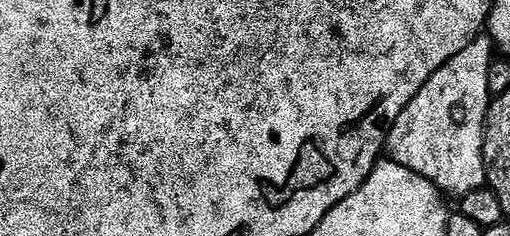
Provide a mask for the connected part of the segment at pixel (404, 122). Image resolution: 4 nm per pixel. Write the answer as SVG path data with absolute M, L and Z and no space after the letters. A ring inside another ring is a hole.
M480 35L477 39L473 39L473 43L469 43L469 47L465 47L465 51L453 55L453 59L449 59L449 63L445 63L445 67L441 67L436 73L425 83L425 87L421 87L419 94L409 103L409 107L405 107L405 111L401 111L401 115L397 115L397 123L393 123L393 127L387 130L387 147L386 156L392 161L396 161L401 167L409 167L409 171L417 171L417 175L421 175L425 179L429 179L429 183L433 183L439 189L439 192L451 199L458 199L469 195L469 191L477 191L487 185L487 168L483 162L483 131L487 123L487 110L493 100L489 91L489 67L493 60L493 42L490 36Z

